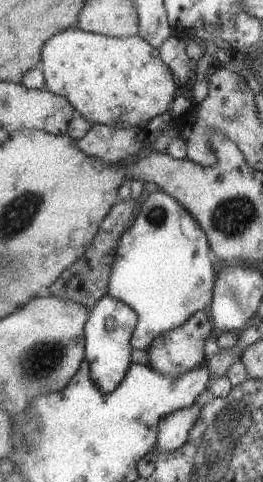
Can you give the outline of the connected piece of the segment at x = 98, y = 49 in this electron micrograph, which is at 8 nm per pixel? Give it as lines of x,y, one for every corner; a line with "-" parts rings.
65,30
45,42
41,66
47,90
69,100
90,123
111,128
145,128
155,116
170,112
180,90
159,50
138,34
117,38

